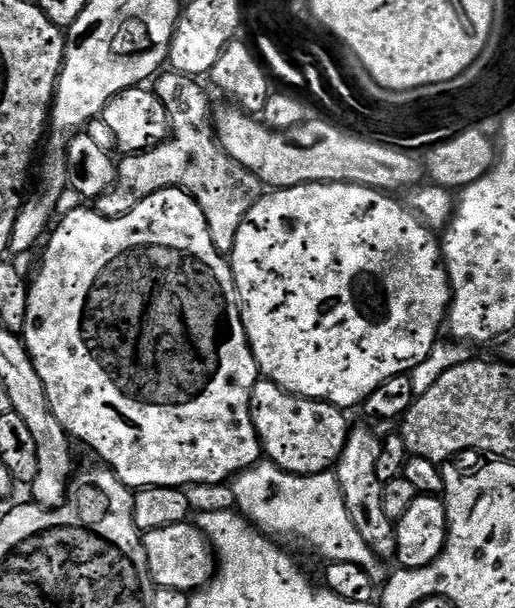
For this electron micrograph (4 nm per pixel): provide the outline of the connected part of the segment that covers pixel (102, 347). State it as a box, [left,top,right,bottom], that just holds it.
[20,188,263,490]

